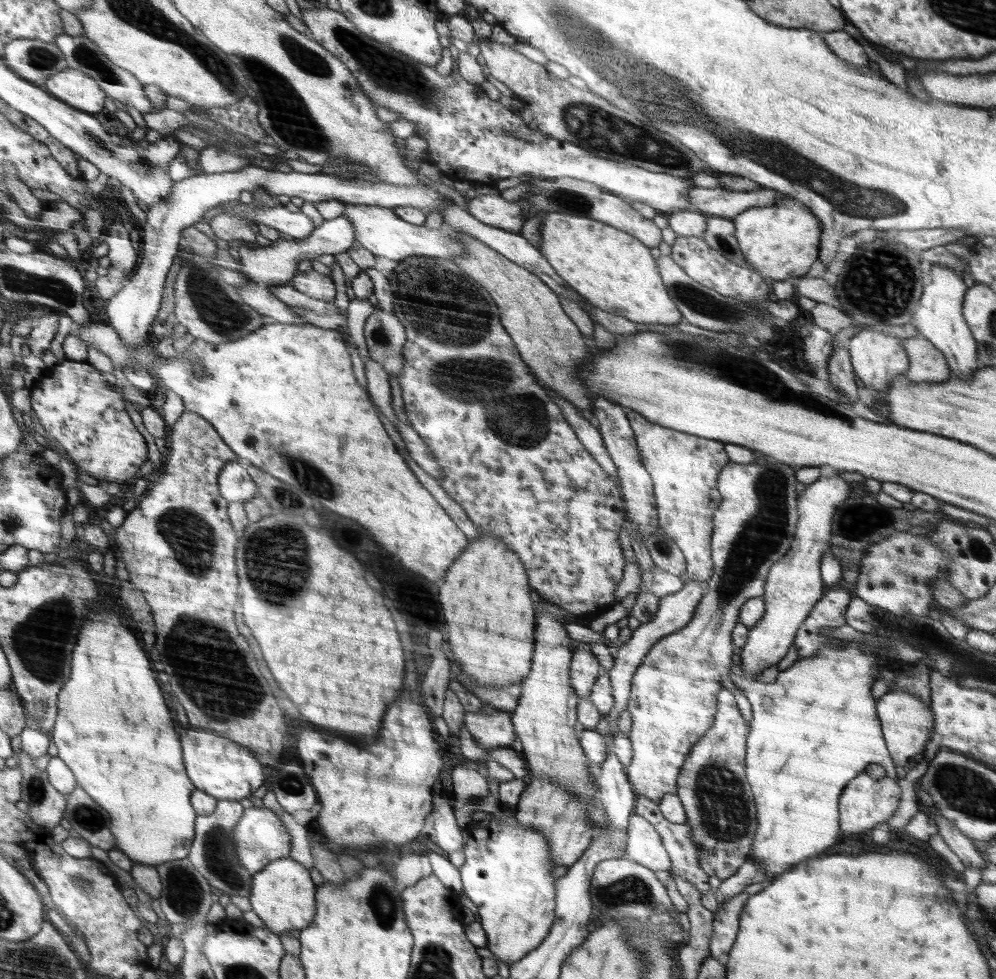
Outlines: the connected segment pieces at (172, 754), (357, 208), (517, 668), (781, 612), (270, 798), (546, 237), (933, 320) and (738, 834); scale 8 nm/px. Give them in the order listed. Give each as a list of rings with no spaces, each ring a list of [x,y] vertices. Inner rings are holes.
[[[101,603],[94,608],[94,613],[90,613],[87,621],[82,627],[79,643],[74,654],[73,675],[69,683],[62,689],[59,699],[60,715],[57,718],[57,724],[51,735],[53,741],[59,749],[59,757],[63,758],[69,767],[76,774],[79,785],[90,792],[98,803],[108,812],[114,820],[114,836],[118,838],[118,851],[123,851],[134,864],[149,864],[150,866],[158,866],[160,864],[169,863],[171,860],[182,860],[189,858],[193,850],[194,842],[197,840],[197,821],[199,818],[197,809],[193,806],[193,796],[197,791],[197,784],[190,778],[189,771],[185,763],[185,748],[180,742],[180,734],[176,730],[174,724],[174,716],[170,706],[166,704],[166,696],[164,690],[158,682],[158,678],[154,678],[154,670],[152,670],[152,660],[148,658],[140,638],[134,634],[134,630],[130,630],[130,626],[126,626],[120,616],[114,614],[114,608],[106,608],[100,610]]]
[[[345,203],[343,214],[354,225],[356,239],[360,246],[367,248],[376,256],[401,261],[409,256],[429,256],[450,259],[465,252],[465,246],[446,233],[444,229],[428,229],[424,225],[415,225],[402,220],[397,213],[384,206]]]
[[[481,534],[480,539],[470,541],[469,547],[461,552],[452,566],[446,571],[443,582],[440,583],[440,598],[442,612],[448,624],[450,648],[454,650],[454,658],[462,672],[483,686],[506,686],[521,684],[529,675],[533,664],[534,626],[537,625],[534,616],[534,604],[530,598],[529,575],[520,556],[501,540],[500,536]]]
[[[838,474],[832,477],[817,476],[812,484],[806,485],[798,503],[801,519],[797,522],[796,538],[784,558],[769,571],[765,594],[762,596],[766,604],[765,616],[756,627],[749,629],[746,644],[738,656],[744,676],[760,680],[758,676],[762,676],[762,672],[777,665],[792,646],[792,642],[795,642],[794,634],[810,618],[810,612],[816,607],[818,600],[821,600],[824,584],[820,578],[820,561],[822,555],[831,548],[829,538],[833,514],[840,502],[848,498],[848,494],[850,486]]]
[[[266,792],[266,796],[262,798],[264,808],[268,808],[282,820],[282,824],[286,826],[288,834],[290,834],[290,853],[292,860],[300,861],[305,868],[310,871],[315,867],[314,857],[312,856],[312,848],[308,842],[308,832],[306,827],[300,826],[286,810],[277,801],[275,794]]]
[[[560,212],[542,219],[540,252],[551,267],[594,306],[640,324],[674,325],[683,316],[662,282],[648,245],[631,233],[587,216]]]
[[[932,265],[930,276],[932,276],[931,283],[924,286],[924,292],[920,297],[918,309],[913,314],[909,324],[918,330],[918,335],[926,338],[937,350],[945,354],[946,361],[949,362],[949,368],[954,368],[954,376],[958,378],[970,378],[972,372],[978,368],[976,366],[976,338],[973,337],[972,330],[968,326],[965,318],[962,318],[964,312],[962,302],[965,302],[966,286],[962,282],[962,278],[953,269],[949,269],[944,265]]]
[[[726,689],[717,695],[717,714],[713,726],[690,751],[686,772],[677,780],[677,795],[685,810],[694,840],[702,844],[703,870],[724,881],[739,871],[752,855],[757,833],[757,804],[745,773],[748,754],[748,724],[740,716],[734,696]]]

